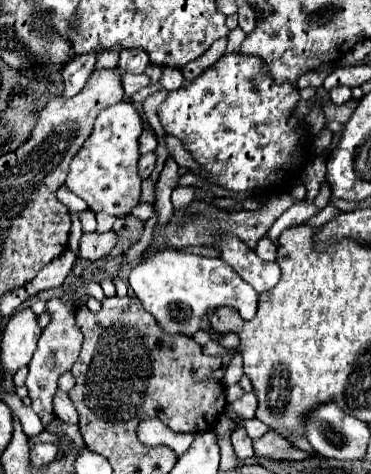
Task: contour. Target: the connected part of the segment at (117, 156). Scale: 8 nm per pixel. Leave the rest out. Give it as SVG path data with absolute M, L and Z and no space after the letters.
M128 100L104 108L96 118L94 130L70 162L66 178L66 188L80 196L88 204L90 212L106 212L110 216L130 214L130 210L140 202L142 178L138 176L138 138L142 128L142 116Z

